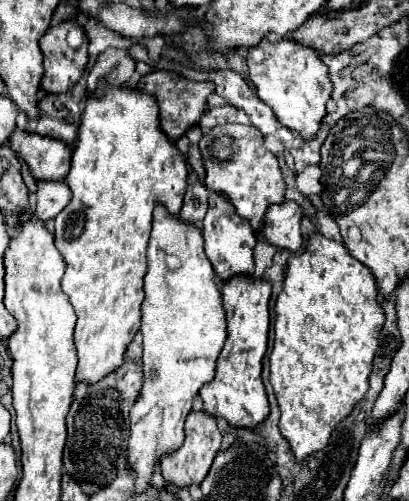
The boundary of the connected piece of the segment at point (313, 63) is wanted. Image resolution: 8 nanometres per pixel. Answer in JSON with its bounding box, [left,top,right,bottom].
[246,40,332,140]

